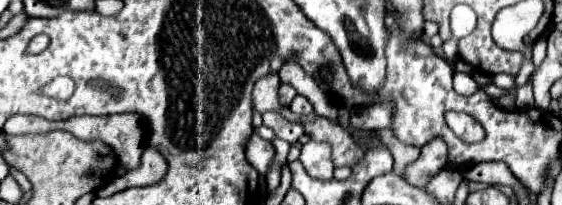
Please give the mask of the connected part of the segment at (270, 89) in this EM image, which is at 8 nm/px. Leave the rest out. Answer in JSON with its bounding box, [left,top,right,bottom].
[253,73,281,113]

